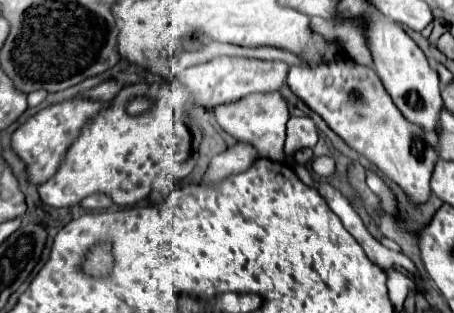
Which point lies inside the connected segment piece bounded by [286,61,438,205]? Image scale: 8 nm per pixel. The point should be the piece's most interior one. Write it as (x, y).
(350, 98)

